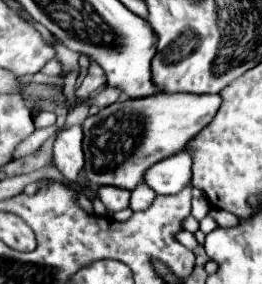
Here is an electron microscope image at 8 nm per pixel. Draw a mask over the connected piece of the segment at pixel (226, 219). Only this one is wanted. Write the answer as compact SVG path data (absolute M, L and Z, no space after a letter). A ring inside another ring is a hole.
M209 208L209 216L219 224L219 226L235 226L239 220L231 214L231 212L223 212L223 210L215 210Z

